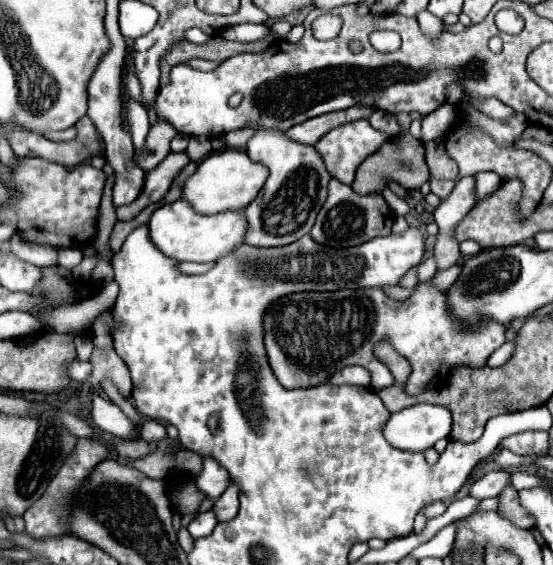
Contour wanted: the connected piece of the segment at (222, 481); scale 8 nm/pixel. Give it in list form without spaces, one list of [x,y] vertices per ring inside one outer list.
[[[206,457],[202,473],[196,477],[198,491],[202,491],[208,499],[216,501],[222,495],[222,491],[228,487],[228,483],[230,483],[228,471],[224,467],[220,467],[218,461]]]

